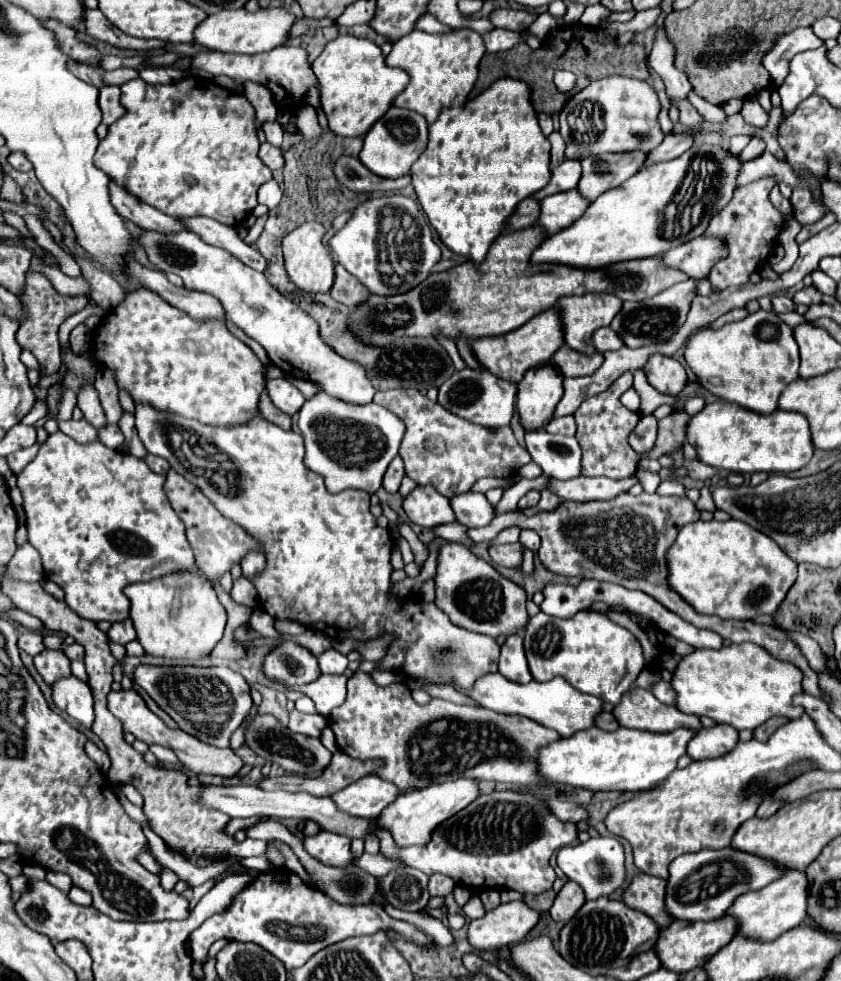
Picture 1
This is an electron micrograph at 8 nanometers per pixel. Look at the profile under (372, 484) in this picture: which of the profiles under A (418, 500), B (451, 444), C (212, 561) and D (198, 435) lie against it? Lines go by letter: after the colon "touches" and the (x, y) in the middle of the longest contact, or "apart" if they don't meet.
A: apart
B: touches (397, 417)
C: apart
D: touches (323, 476)

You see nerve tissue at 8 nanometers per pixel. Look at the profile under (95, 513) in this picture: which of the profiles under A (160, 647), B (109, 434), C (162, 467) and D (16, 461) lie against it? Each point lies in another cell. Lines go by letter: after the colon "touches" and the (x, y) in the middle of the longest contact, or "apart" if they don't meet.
A: touches (149, 580)
B: touches (106, 445)
C: touches (152, 469)
D: touches (29, 462)

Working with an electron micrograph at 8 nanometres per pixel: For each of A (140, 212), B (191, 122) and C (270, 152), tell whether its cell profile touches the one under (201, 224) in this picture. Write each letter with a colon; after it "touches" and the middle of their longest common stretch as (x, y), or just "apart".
A: touches (184, 224)
B: touches (209, 217)
C: apart

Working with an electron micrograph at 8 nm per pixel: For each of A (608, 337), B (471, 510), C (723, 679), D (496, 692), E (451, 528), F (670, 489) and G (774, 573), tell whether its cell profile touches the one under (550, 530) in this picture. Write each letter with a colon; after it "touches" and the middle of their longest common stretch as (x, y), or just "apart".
A: apart
B: touches (484, 525)
C: touches (775, 657)
D: apart
E: touches (469, 538)
F: touches (669, 495)
G: touches (680, 595)

